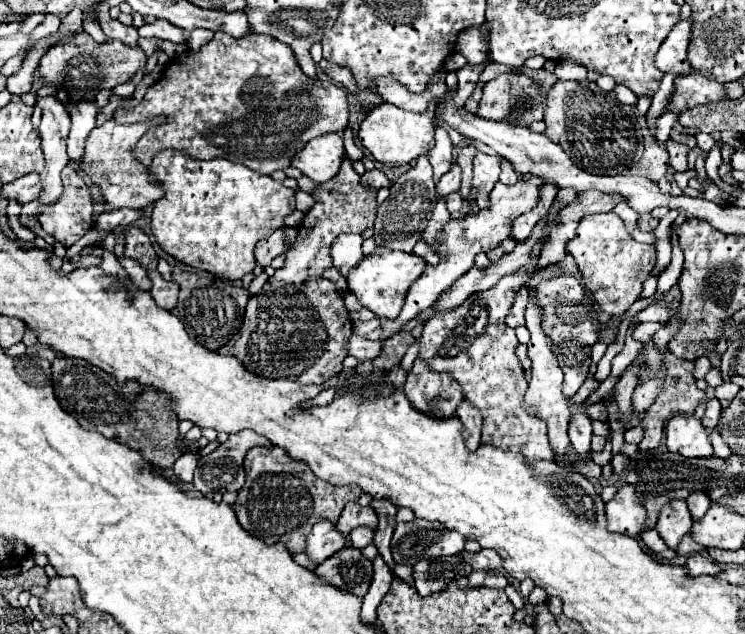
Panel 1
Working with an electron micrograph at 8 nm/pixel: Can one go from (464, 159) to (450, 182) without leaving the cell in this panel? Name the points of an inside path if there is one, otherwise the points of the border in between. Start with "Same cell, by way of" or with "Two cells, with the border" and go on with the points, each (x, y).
Two cells, with the border (455, 162), (456, 165), (460, 166), (461, 169), (461, 183), (459, 192)

